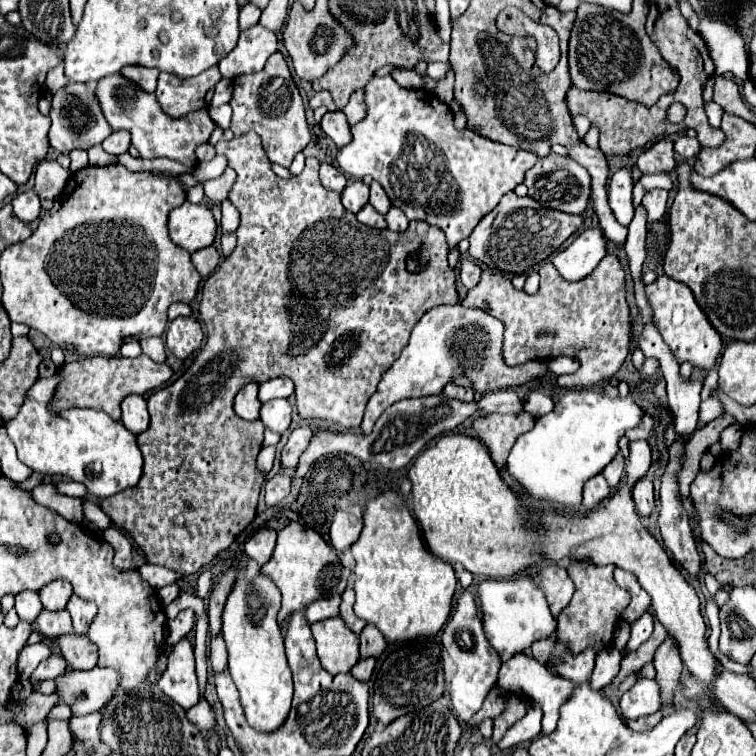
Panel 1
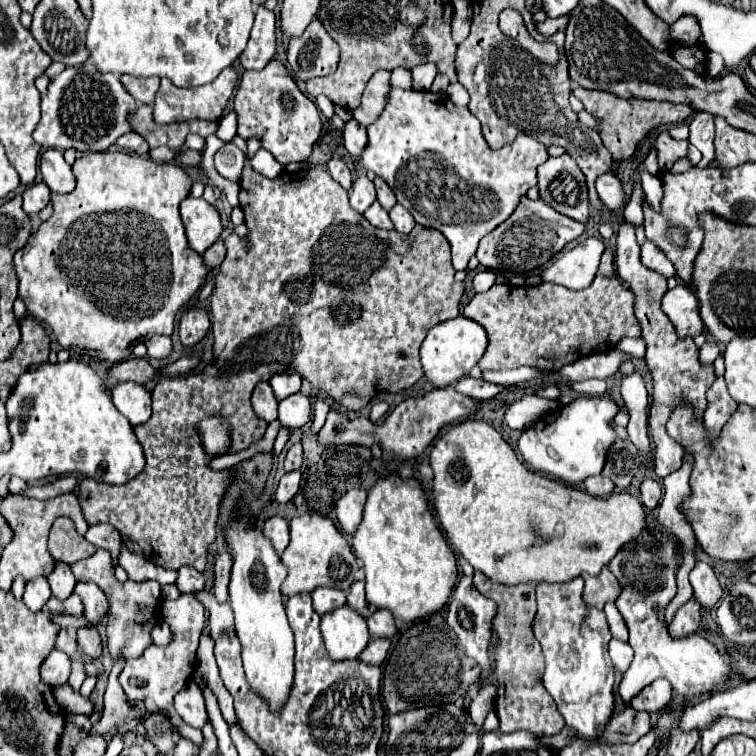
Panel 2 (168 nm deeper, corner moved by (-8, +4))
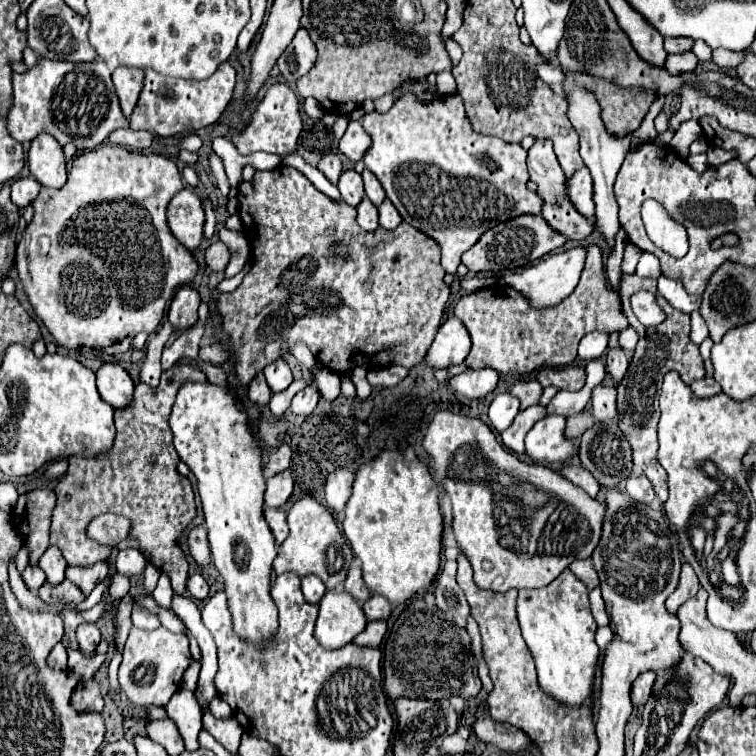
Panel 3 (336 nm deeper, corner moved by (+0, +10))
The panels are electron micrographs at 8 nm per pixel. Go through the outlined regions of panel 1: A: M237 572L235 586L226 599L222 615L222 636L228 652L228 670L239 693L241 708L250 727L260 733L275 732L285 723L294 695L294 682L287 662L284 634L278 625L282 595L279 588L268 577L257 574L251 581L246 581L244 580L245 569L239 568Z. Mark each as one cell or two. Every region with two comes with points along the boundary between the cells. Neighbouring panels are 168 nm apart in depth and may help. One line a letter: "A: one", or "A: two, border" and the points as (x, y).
A: one

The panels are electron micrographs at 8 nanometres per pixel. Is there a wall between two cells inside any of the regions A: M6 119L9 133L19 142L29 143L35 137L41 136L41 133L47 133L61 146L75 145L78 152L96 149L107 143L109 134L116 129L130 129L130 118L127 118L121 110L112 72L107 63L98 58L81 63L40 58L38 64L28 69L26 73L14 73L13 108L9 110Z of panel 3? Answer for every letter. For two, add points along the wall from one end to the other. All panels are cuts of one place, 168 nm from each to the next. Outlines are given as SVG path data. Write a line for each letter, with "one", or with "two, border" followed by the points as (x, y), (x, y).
A: one

